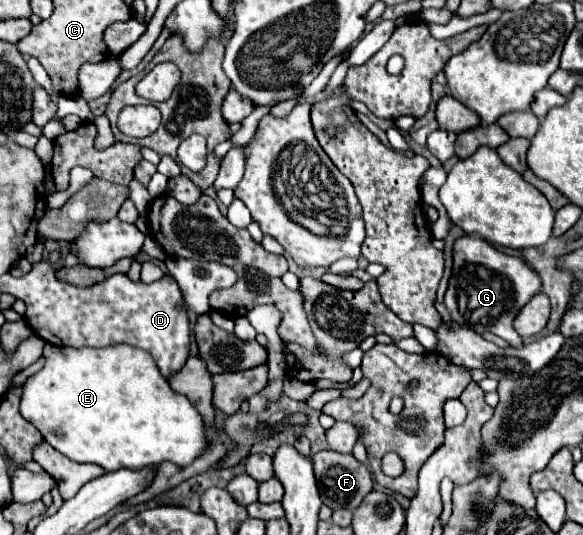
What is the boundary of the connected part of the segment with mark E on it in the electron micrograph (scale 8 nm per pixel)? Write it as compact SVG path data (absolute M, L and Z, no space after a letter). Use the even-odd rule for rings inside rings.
M46 345L44 349L44 357L46 357L46 363L44 367L34 373L24 385L22 385L22 399L20 399L20 413L26 421L30 421L40 433L42 437L54 447L58 449L62 455L66 455L68 459L76 461L76 463L96 463L100 465L102 469L106 471L116 471L116 469L122 469L122 467L128 467L128 469L142 469L146 465L158 465L162 461L172 461L180 467L186 467L190 465L206 447L208 447L208 441L206 441L206 427L204 427L204 421L202 417L198 415L198 411L192 407L192 403L184 397L184 395L178 395L170 389L168 381L160 375L156 363L152 361L152 357L148 353L144 353L142 349L136 349L136 347L130 347L130 345L108 345L108 347L82 347L82 349L74 349L74 347L56 347L56 345Z

